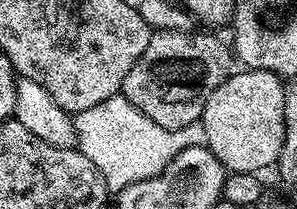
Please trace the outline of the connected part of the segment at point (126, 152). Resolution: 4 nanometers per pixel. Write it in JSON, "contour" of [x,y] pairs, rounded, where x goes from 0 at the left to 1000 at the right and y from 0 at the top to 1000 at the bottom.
{"contour":[[[411,450],[350,478],[246,560],[259,713],[303,756],[340,823],[367,914],[401,919],[444,876],[522,852],[552,828],[596,746],[633,703],[690,699],[694,632],[673,584],[609,622],[545,612],[451,517]]]}

